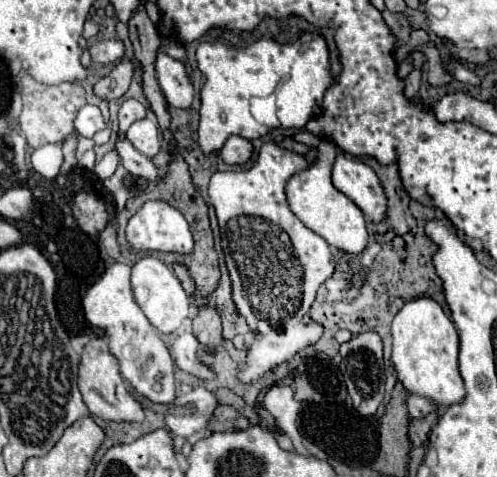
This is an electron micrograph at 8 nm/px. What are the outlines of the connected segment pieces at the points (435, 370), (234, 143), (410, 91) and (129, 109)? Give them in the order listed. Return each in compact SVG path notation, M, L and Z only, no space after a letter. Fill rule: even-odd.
M417 298L413 302L407 302L397 312L391 334L393 366L409 394L423 396L437 406L451 406L465 400L463 378L457 368L459 334L437 302L433 302L431 298Z
M229 136L223 148L219 150L219 156L225 164L245 164L253 154L253 146L247 138L241 136Z
M413 70L413 72L407 76L407 80L405 80L405 90L403 90L403 94L405 94L405 98L407 98L409 102L413 102L413 98L417 96L417 92L419 92L419 82L421 82L421 70Z
M125 100L125 104L119 110L119 120L121 120L121 132L125 132L133 122L141 120L147 114L147 108L137 102L137 100ZM125 116L125 118L123 118ZM127 120L127 122L125 122Z

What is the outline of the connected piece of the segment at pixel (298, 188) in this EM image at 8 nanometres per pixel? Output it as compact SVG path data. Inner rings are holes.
M323 140L317 146L317 162L311 164L311 168L295 174L287 182L287 200L295 216L313 232L323 236L333 248L347 252L347 254L359 254L367 246L367 226L363 212L345 196L341 194L333 184L331 184L331 168L337 158L337 146L331 140Z

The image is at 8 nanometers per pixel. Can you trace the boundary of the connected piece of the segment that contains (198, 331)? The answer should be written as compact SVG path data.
M211 304L197 310L197 318L193 318L193 334L207 352L215 352L223 344L221 316Z

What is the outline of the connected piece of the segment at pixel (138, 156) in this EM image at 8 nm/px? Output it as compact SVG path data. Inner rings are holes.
M119 134L119 138L115 140L115 148L119 152L119 158L121 158L121 164L135 176L141 176L145 180L157 180L161 178L161 172L157 170L157 166L147 158L143 156L123 134Z

